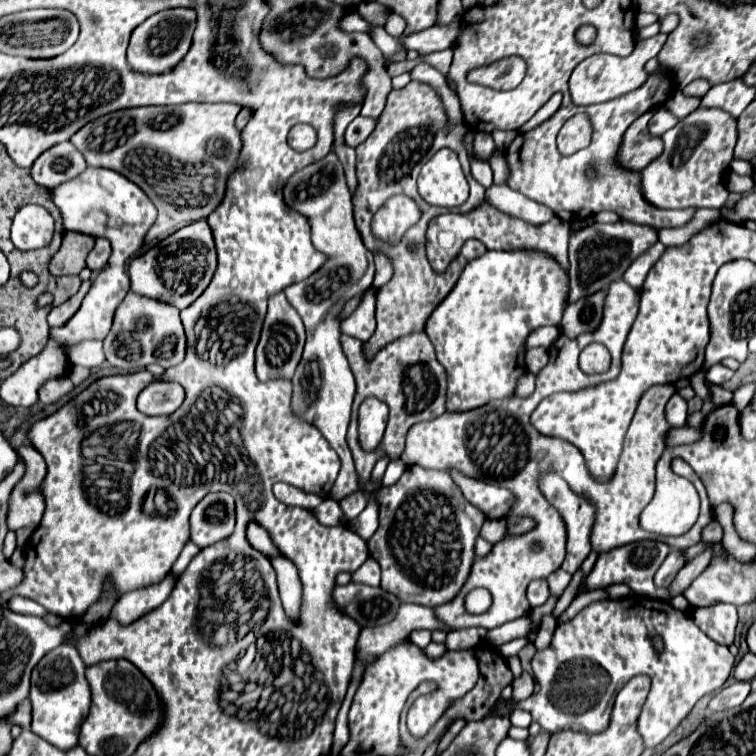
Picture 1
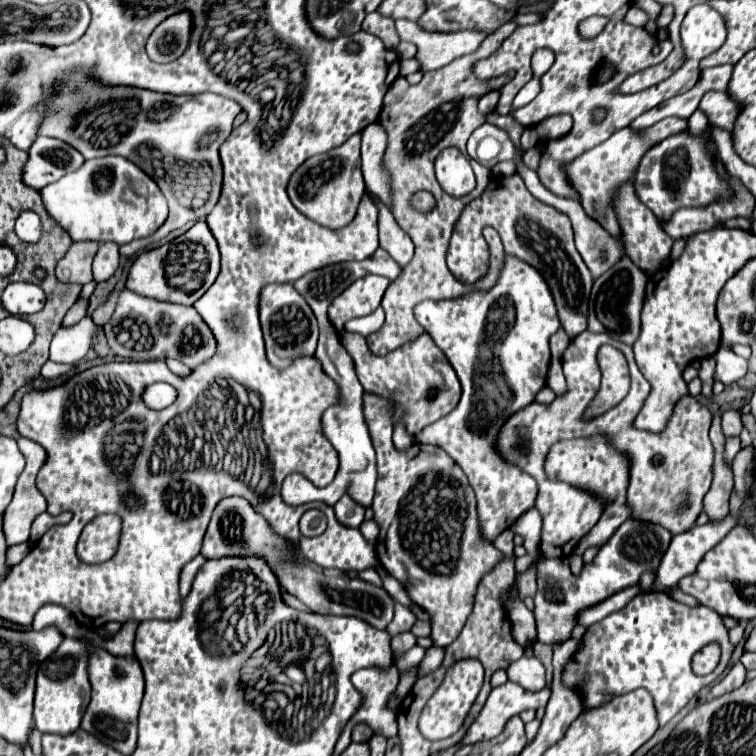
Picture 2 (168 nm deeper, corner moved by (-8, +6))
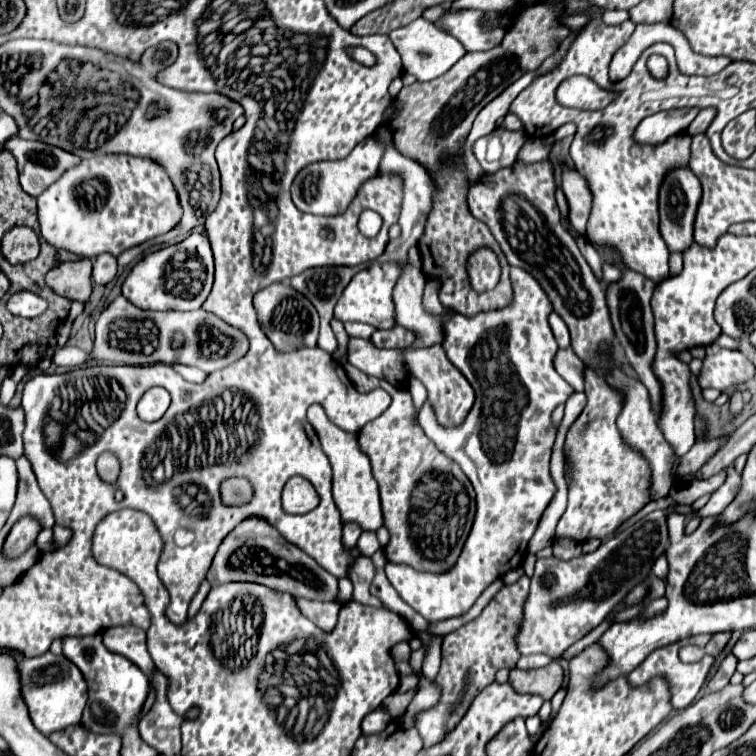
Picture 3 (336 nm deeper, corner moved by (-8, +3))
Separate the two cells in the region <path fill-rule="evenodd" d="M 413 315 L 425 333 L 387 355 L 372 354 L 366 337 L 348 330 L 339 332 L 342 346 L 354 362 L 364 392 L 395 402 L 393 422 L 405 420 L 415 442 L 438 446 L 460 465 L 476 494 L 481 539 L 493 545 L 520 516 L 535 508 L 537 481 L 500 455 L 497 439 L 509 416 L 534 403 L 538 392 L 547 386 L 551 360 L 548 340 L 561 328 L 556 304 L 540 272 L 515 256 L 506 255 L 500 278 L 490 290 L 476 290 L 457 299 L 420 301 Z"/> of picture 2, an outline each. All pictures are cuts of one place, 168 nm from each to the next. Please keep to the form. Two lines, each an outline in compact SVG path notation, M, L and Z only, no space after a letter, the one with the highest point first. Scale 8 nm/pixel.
M506 255L500 278L490 290L476 290L457 299L420 301L415 305L413 315L444 352L461 384L461 399L457 407L424 427L415 436L415 442L438 446L460 465L476 494L481 539L493 545L499 535L511 530L520 516L535 508L539 491L537 481L500 455L497 439L509 416L534 403L538 392L547 386L551 360L548 340L561 328L556 304L540 272L515 256Z
M348 330L339 332L342 346L350 354L356 375L364 392L389 398L395 402L393 422L403 419L412 435L417 435L424 427L435 423L457 407L461 399L461 384L444 352L433 342L428 333L416 340L394 349L387 355L372 354L366 337Z

